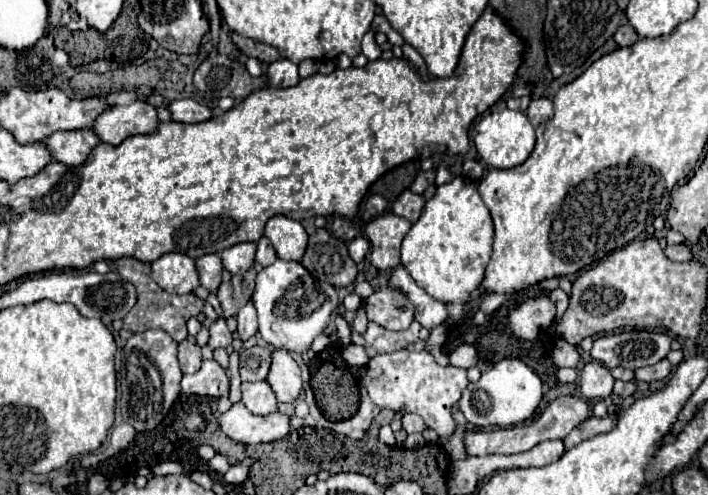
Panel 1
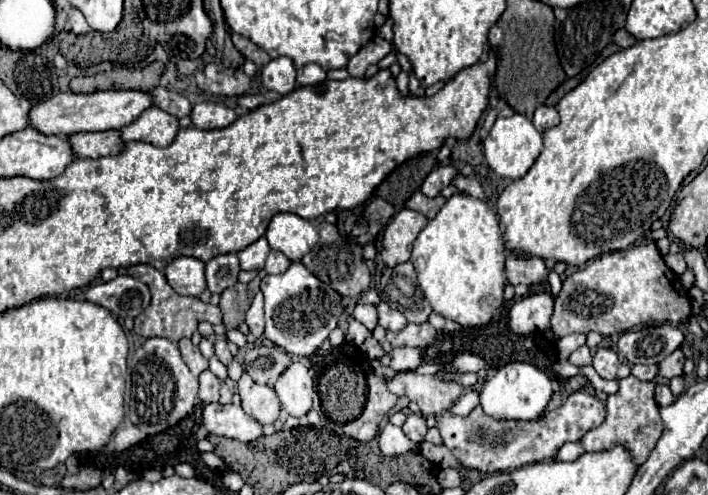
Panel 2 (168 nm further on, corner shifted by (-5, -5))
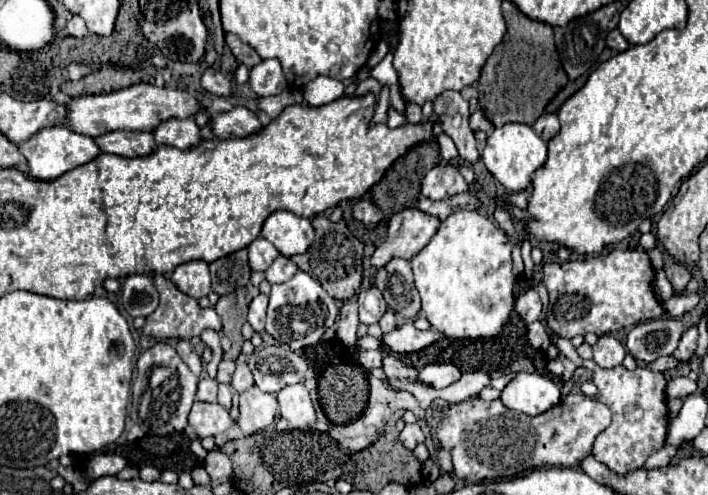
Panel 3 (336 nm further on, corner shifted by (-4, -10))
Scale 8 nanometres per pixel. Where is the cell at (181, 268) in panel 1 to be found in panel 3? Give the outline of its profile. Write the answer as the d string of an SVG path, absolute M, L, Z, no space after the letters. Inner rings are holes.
M188 261L178 265L170 281L186 295L200 299L210 293L210 273L208 273L208 263L206 261Z

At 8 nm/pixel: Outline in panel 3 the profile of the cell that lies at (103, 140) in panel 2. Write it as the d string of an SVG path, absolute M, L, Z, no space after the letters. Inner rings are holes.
M112 131L94 141L102 153L114 153L120 157L144 157L156 149L152 133L144 131Z

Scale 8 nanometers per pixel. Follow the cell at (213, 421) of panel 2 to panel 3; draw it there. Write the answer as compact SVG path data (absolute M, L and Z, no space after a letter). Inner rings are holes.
M202 401L194 403L194 407L188 415L188 421L200 439L224 433L224 431L232 429L236 423L222 405L202 403Z

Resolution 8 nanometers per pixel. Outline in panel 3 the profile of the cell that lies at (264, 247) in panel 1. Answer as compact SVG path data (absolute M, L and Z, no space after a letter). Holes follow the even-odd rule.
M278 255L274 259L274 263L266 269L266 279L270 283L284 283L284 281L292 279L296 271L298 271L298 267L296 267L296 263L292 259Z

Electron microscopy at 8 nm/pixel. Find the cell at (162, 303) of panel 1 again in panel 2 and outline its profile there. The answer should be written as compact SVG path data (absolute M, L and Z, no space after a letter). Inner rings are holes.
M137 264L137 266L131 266L129 268L129 274L133 278L139 278L143 280L153 298L151 298L151 306L147 310L143 310L137 318L135 318L135 334L143 336L143 338L151 338L151 336L163 336L171 342L179 342L181 338L191 338L191 334L197 330L199 322L207 320L211 324L219 324L221 322L221 310L219 306L213 306L213 304L203 304L199 298L193 298L193 296L181 296L177 294L169 284L167 284L167 278L161 270L149 266L149 264Z

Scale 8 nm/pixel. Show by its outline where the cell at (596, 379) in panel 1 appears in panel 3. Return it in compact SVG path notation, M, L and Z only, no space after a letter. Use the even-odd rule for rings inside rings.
M602 335L592 349L594 349L594 361L602 369L618 367L626 357L626 347L612 335Z

